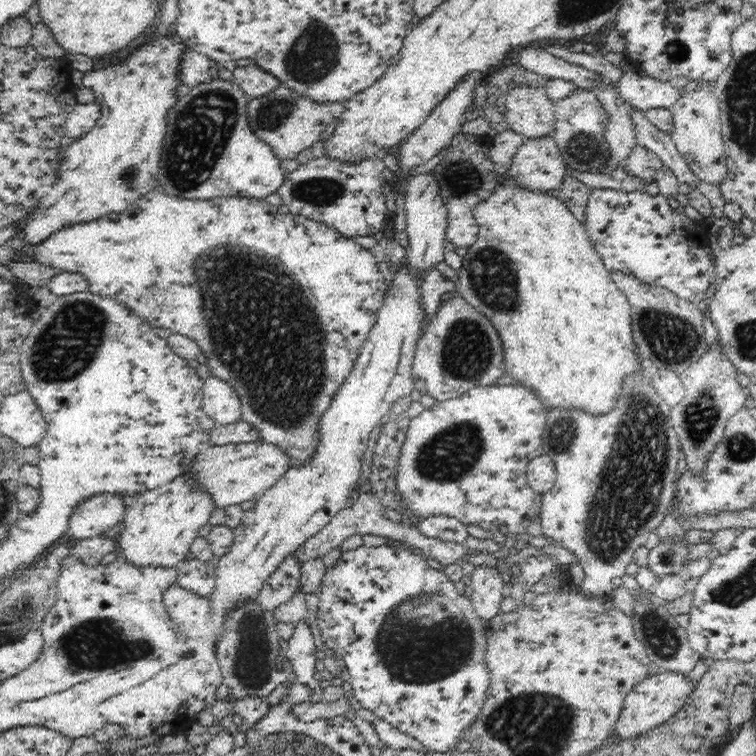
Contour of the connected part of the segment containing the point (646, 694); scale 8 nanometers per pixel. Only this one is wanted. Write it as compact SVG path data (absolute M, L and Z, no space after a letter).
M653 671L624 699L623 709L620 718L616 721L613 737L631 739L660 726L687 703L695 686L696 684L693 684L684 672Z

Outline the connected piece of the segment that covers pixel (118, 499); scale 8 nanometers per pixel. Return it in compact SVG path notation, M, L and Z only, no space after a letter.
M114 494L94 495L78 504L69 522L68 534L74 541L104 535L125 519L123 497Z

